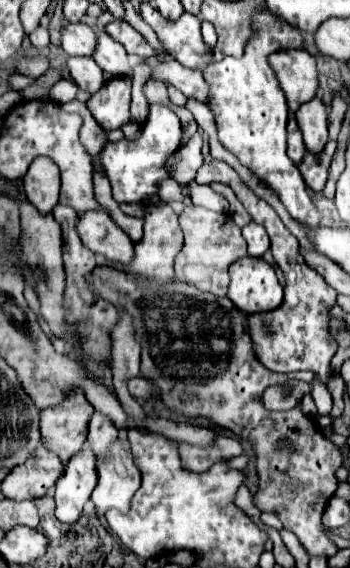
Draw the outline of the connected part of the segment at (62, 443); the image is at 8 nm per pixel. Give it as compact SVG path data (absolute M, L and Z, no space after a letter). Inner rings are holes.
M70 392L62 404L42 410L40 432L44 448L54 452L60 462L66 464L84 448L92 414L94 408L82 392Z

